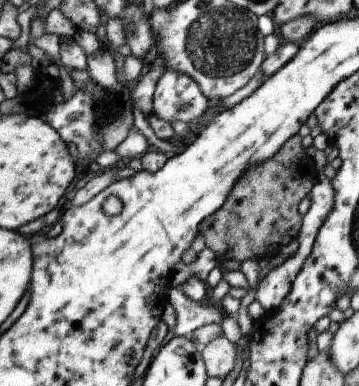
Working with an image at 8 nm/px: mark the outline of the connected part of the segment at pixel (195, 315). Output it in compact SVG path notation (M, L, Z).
M170 286L166 297L173 307L177 322L173 328L173 334L188 337L195 328L211 322L220 324L222 315L212 305L197 304L191 302L179 287Z

